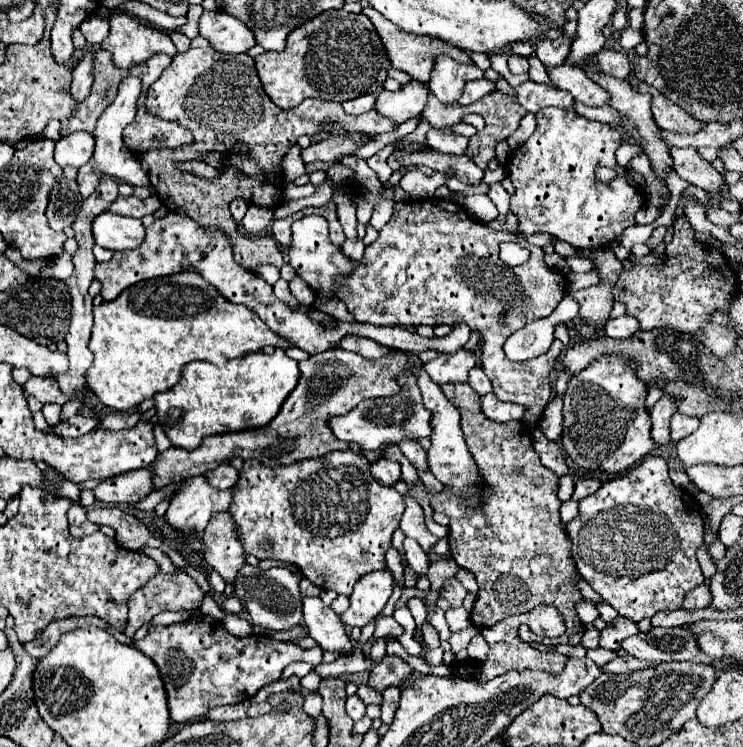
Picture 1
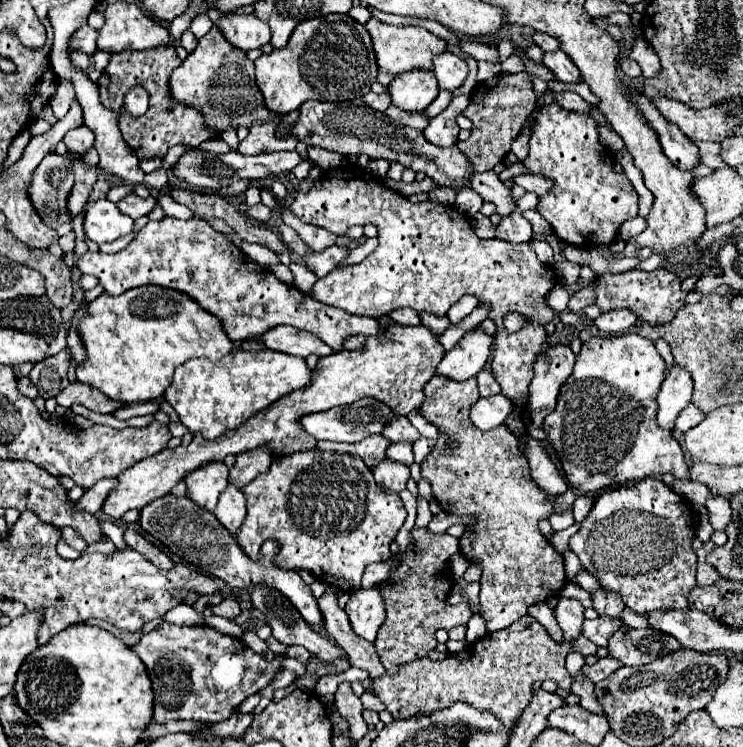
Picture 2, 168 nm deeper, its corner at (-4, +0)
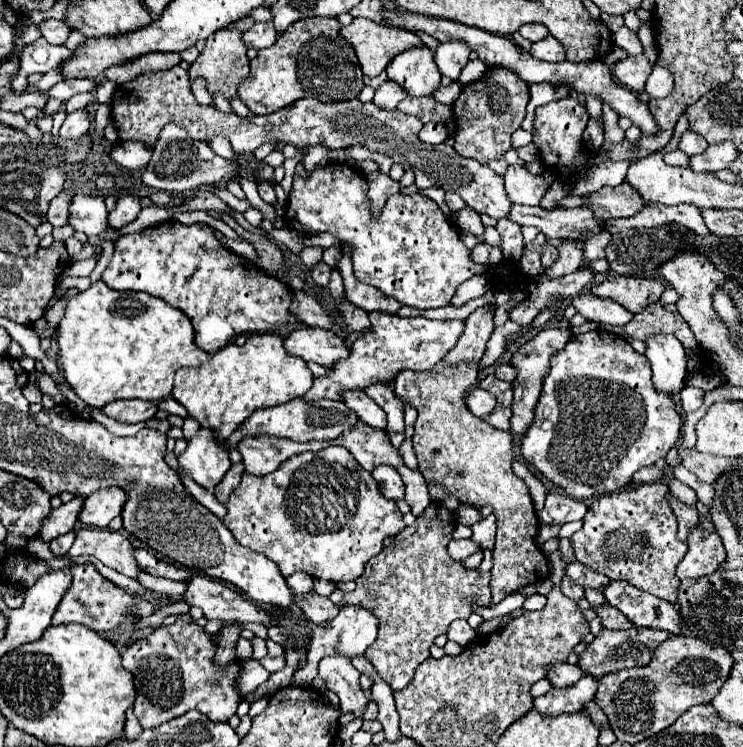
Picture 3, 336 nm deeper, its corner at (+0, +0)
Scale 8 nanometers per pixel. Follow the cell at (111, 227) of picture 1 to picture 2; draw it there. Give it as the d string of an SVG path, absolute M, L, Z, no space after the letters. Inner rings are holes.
M97 200L87 206L85 212L85 234L97 244L113 242L119 236L131 234L135 230L135 220L121 214L117 206L109 200Z

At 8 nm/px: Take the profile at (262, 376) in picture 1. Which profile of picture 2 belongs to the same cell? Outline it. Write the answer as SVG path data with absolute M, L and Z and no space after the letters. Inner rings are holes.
M235 350L219 362L207 358L191 358L175 370L173 384L163 398L179 414L179 422L191 434L201 434L205 440L215 440L225 430L233 430L247 422L255 412L271 406L291 390L307 386L311 370L303 358L281 354L275 350Z

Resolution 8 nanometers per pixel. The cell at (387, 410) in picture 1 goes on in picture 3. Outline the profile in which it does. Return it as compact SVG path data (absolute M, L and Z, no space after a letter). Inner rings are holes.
M295 398L287 404L279 404L275 408L259 408L255 410L243 424L239 430L235 430L229 438L227 444L231 450L237 448L239 440L247 438L247 436L259 436L259 434L269 434L269 436L279 436L279 438L287 438L287 440L297 440L297 442L309 442L309 440L333 440L339 434L343 434L345 430L353 428L353 424L359 418L355 416L355 412L351 412L345 404L341 404L339 400L317 400L317 402L305 402L301 398Z

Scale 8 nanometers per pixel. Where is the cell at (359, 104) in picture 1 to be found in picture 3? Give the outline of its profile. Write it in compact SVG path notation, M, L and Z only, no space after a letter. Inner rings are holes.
M393 80L383 82L377 90L375 90L375 98L373 104L383 108L383 110L395 110L397 104L407 96L407 92L403 92L403 88L399 88L399 84L395 84Z

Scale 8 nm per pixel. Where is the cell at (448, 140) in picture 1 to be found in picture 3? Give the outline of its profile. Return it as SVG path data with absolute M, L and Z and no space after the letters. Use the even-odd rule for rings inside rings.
M425 124L423 130L419 132L419 140L427 142L427 144L441 144L447 138L447 128L443 124Z

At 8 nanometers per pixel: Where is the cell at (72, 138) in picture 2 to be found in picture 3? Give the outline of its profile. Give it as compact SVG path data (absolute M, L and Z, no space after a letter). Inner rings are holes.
M87 108L75 110L75 112L67 114L67 120L63 122L59 134L61 134L63 138L81 138L81 136L87 134L87 130L91 128L91 122L93 122L91 110L87 110Z

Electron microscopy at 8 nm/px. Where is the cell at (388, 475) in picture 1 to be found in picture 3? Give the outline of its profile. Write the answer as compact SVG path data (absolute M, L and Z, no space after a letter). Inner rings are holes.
M379 466L373 470L373 478L379 484L379 490L385 498L389 500L403 500L405 496L405 488L403 488L403 480L399 476L399 472L391 466Z

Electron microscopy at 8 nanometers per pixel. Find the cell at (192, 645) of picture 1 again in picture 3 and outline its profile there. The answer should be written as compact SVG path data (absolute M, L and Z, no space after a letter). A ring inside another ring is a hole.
M177 620L167 628L131 644L123 654L123 668L133 674L135 682L135 716L143 728L155 728L167 720L197 708L215 722L227 722L239 706L235 692L237 662L227 668L215 668L215 644L197 624Z

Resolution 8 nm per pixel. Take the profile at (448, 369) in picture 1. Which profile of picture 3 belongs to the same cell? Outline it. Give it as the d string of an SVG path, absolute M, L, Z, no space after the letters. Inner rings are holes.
M489 306L477 308L465 322L465 332L459 338L457 346L443 358L449 364L459 364L459 362L479 362L481 356L485 354L485 346L489 342L489 336L495 330L493 324L493 310Z

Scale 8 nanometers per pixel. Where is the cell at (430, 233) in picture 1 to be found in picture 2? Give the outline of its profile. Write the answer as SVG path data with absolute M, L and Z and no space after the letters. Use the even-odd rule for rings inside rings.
M343 164L335 170L329 170L311 192L307 194L297 192L291 210L299 220L327 228L329 232L335 232L337 236L343 236L341 228L347 228L353 224L371 222L379 226L379 234L377 234L379 246L361 264L337 266L325 278L317 280L317 284L313 286L315 300L327 306L335 306L345 312L357 314L357 316L381 318L381 316L389 316L393 310L399 310L399 308L413 308L417 312L445 316L451 304L455 304L463 296L467 294L477 296L479 304L489 308L487 316L497 326L491 372L495 380L499 382L503 396L507 396L513 404L519 404L521 408L527 406L527 392L529 392L531 376L535 376L533 372L535 356L551 348L547 332L545 332L545 324L553 320L555 310L547 304L547 292L551 292L551 288L557 282L555 272L549 266L539 262L529 242L513 244L513 242L505 242L499 238L489 238L489 240L477 238L471 228L469 218L463 216L463 212L459 212L453 204L437 204L431 200L413 204L399 192L387 188L381 180L371 176L367 170L361 170L357 164ZM511 254L517 254L519 260L513 262ZM507 312L521 312L527 318L525 326L517 334L507 334L507 330L503 328L503 316Z

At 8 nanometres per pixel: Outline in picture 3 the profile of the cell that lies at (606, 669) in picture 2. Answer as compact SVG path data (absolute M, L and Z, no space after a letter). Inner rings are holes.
M563 662L563 664L551 664L551 668L547 668L547 676L545 678L551 682L551 686L565 688L565 686L575 684L583 676L585 674L577 666L571 666L571 664Z

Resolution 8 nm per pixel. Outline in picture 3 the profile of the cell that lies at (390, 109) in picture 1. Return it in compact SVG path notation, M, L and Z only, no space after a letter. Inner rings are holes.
M415 46L397 54L385 72L389 80L403 86L409 96L431 96L441 84L435 50L429 46Z

